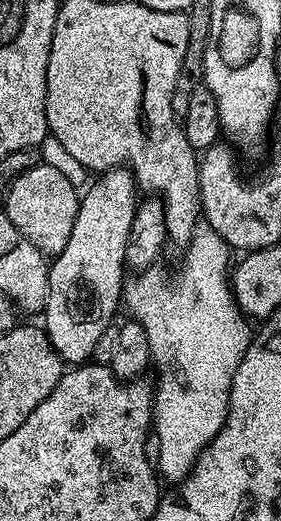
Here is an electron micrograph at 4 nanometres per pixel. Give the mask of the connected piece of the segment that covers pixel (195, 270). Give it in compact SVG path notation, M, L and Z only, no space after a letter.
M199 227L194 233L194 238L190 240L190 244L185 246L184 253L186 258L182 261L182 266L178 269L178 274L175 275L174 281L170 278L170 273L166 269L158 269L159 267L151 267L143 269L137 274L138 277L134 281L134 285L127 284L122 290L122 301L124 309L127 309L129 316L133 320L140 323L140 327L144 327L144 332L148 334L148 347L150 348L150 356L153 364L158 365L158 385L156 381L156 392L154 394L154 416L152 418L152 431L160 437L160 461L157 470L161 476L168 480L178 483L188 476L198 464L198 457L202 453L202 448L211 441L215 435L222 430L228 415L228 403L230 402L230 392L232 391L232 379L236 375L236 371L240 367L240 363L244 359L244 351L248 351L252 340L251 322L248 320L245 313L238 308L234 301L234 291L230 287L230 279L232 276L232 250L226 244L224 239L220 239L220 235L216 235L216 231L209 227Z

